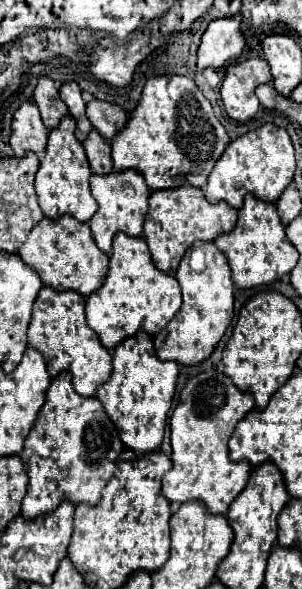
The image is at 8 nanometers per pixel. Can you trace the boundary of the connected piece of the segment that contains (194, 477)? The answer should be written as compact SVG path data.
M205 370L193 376L181 390L181 402L175 406L171 426L173 468L163 478L163 494L171 502L201 500L213 514L225 514L227 506L247 486L251 464L229 458L229 438L243 414L255 406L253 394L233 386L233 380L219 370Z

